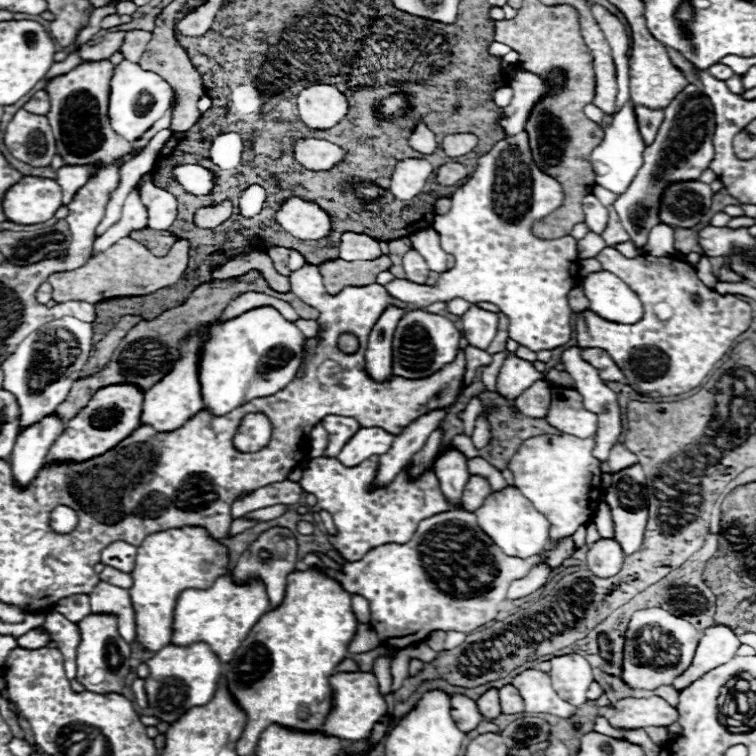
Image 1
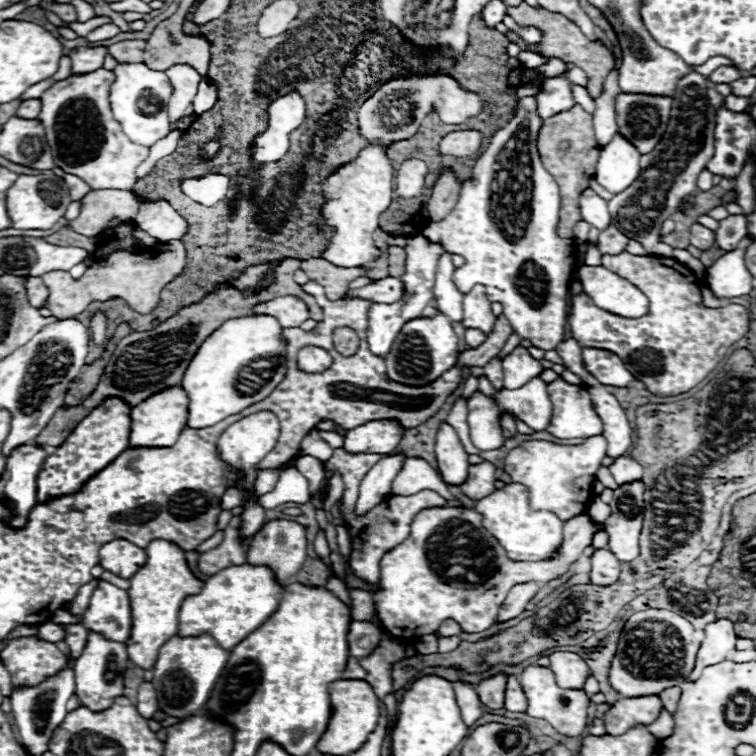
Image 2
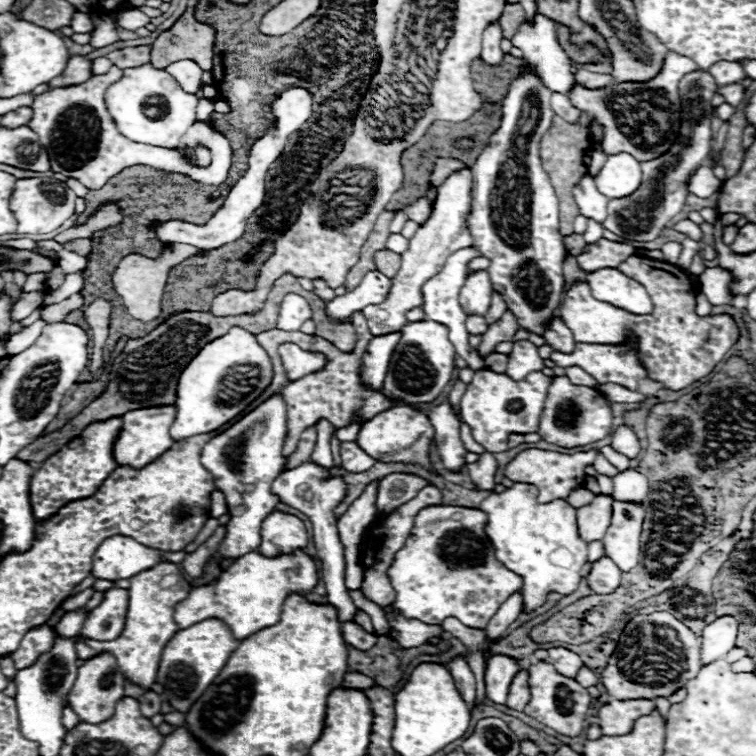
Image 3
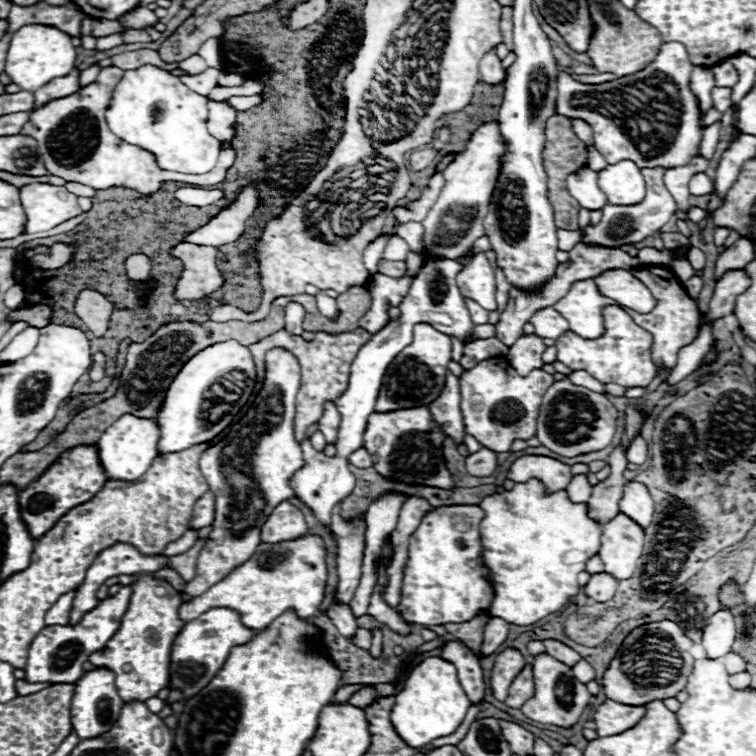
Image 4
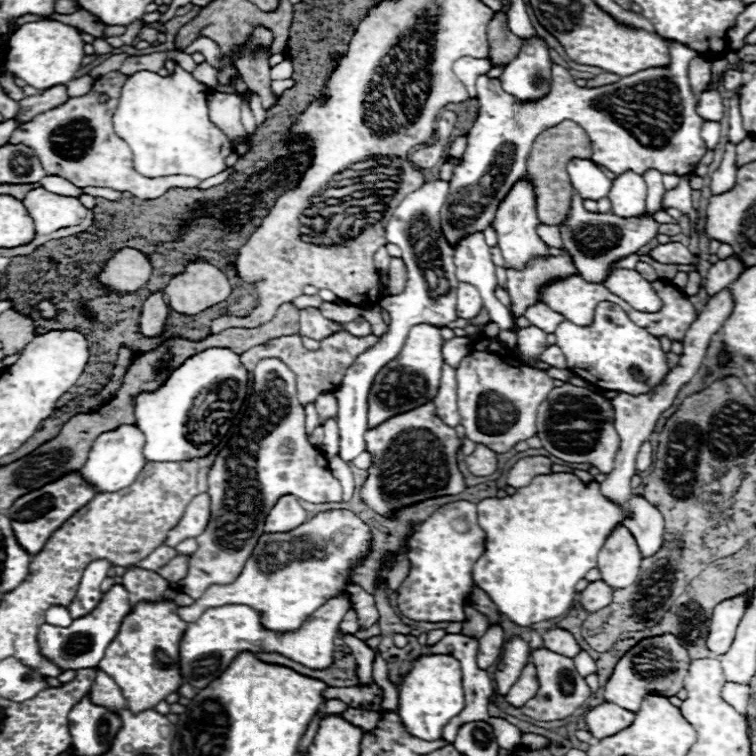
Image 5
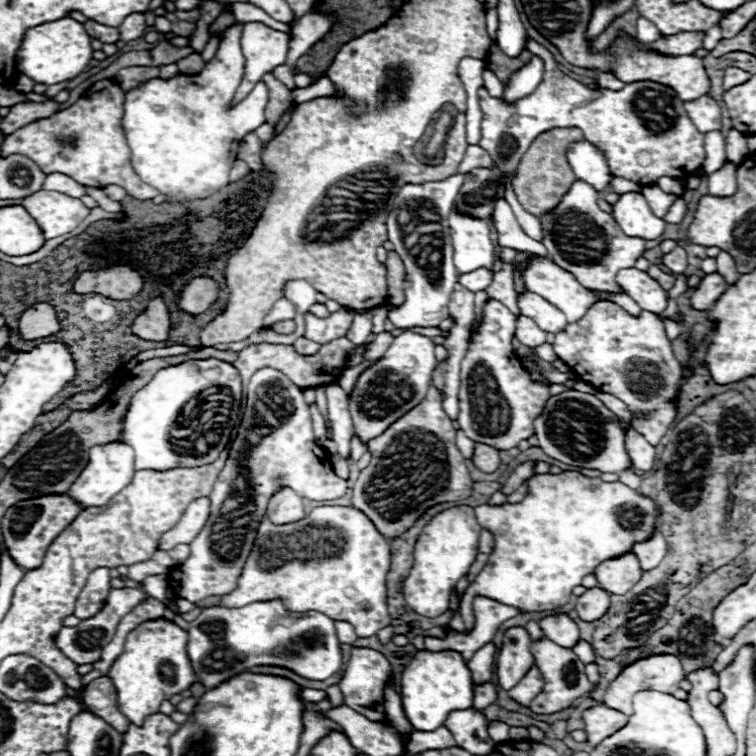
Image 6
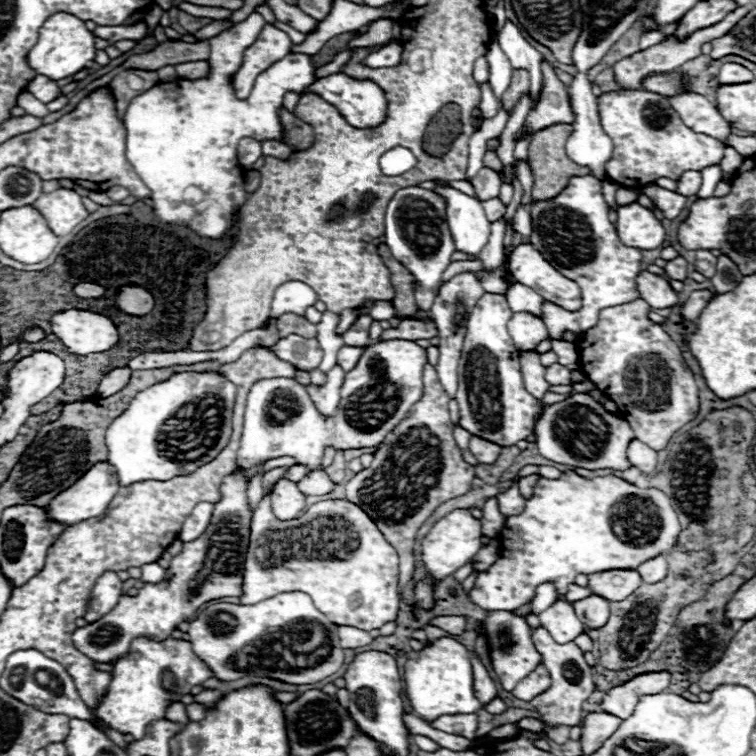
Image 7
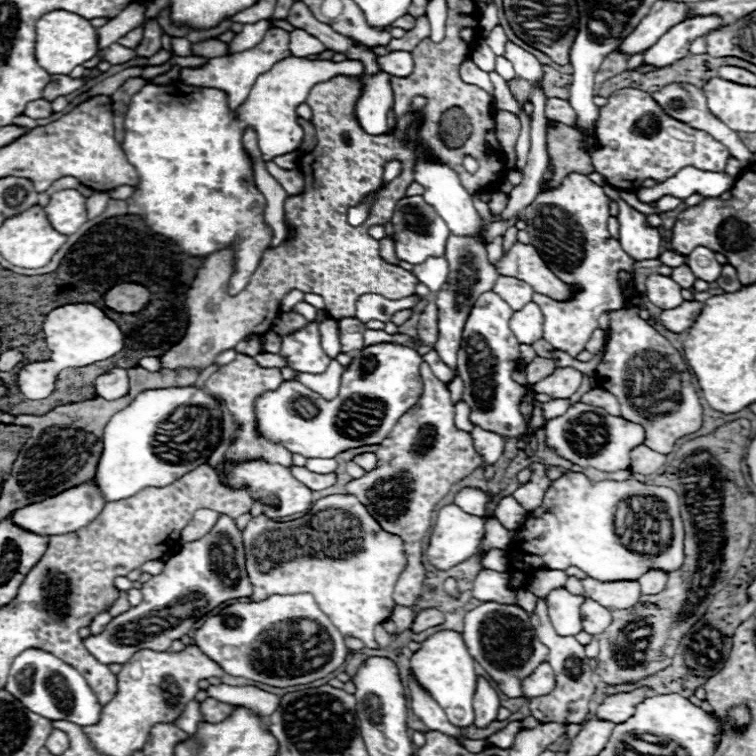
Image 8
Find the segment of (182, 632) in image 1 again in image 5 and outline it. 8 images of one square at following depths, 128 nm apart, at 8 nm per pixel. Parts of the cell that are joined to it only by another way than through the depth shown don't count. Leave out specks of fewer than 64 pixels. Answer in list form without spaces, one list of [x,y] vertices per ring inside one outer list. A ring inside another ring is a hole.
[[[326,510],[318,512],[314,518],[300,524],[298,530],[282,534],[262,534],[258,546],[248,558],[244,570],[234,580],[234,584],[212,586],[200,600],[192,606],[178,608],[178,616],[184,622],[194,622],[208,608],[218,608],[226,604],[246,604],[264,614],[262,622],[270,630],[296,630],[318,606],[326,604],[330,598],[346,592],[350,608],[358,616],[360,630],[368,630],[378,624],[378,608],[374,596],[368,594],[360,584],[352,582],[352,562],[366,558],[372,550],[372,530],[350,510]],[[276,560],[290,560],[286,566]]]

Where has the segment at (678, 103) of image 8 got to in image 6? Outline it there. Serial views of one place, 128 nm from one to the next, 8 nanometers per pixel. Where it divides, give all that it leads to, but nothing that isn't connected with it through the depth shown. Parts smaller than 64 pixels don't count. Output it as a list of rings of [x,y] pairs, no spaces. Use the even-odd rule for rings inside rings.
[[[700,96],[700,100],[684,102],[684,108],[688,110],[688,118],[696,124],[702,134],[722,128],[720,106],[710,96]]]

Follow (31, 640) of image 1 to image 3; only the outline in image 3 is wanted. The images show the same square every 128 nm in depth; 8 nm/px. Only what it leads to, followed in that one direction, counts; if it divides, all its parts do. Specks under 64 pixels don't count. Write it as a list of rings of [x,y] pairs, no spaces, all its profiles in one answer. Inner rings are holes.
[[[80,608],[80,610],[76,610],[76,612],[66,612],[66,614],[62,616],[62,620],[60,620],[54,628],[58,630],[60,636],[76,636],[76,634],[80,632],[86,616],[88,616],[88,612],[86,612],[84,608]]]

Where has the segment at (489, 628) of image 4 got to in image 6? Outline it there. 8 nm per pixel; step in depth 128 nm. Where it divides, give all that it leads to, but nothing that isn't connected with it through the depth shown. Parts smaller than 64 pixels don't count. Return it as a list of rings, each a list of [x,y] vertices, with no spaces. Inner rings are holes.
[[[486,644],[482,646],[474,656],[472,660],[468,662],[468,668],[472,672],[472,678],[474,678],[474,684],[488,684],[492,680],[492,666],[494,666],[494,644]]]

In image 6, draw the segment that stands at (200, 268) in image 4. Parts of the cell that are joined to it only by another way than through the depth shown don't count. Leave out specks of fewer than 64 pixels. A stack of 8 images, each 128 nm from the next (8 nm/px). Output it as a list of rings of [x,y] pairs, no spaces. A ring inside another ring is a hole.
[[[192,278],[188,286],[182,290],[182,300],[180,300],[180,310],[188,314],[200,314],[204,312],[214,300],[218,298],[218,286],[210,278]]]

